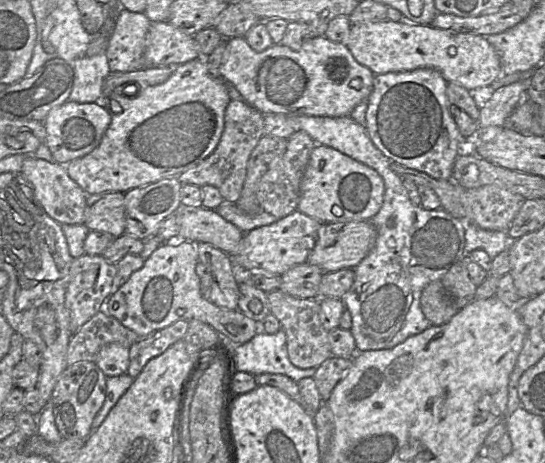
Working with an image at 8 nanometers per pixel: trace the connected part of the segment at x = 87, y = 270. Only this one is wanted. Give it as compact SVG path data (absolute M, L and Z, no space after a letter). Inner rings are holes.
M83 254L78 258L72 258L64 301L70 314L72 334L75 334L84 323L99 312L103 302L113 293L115 274L115 264L106 261L102 255Z

